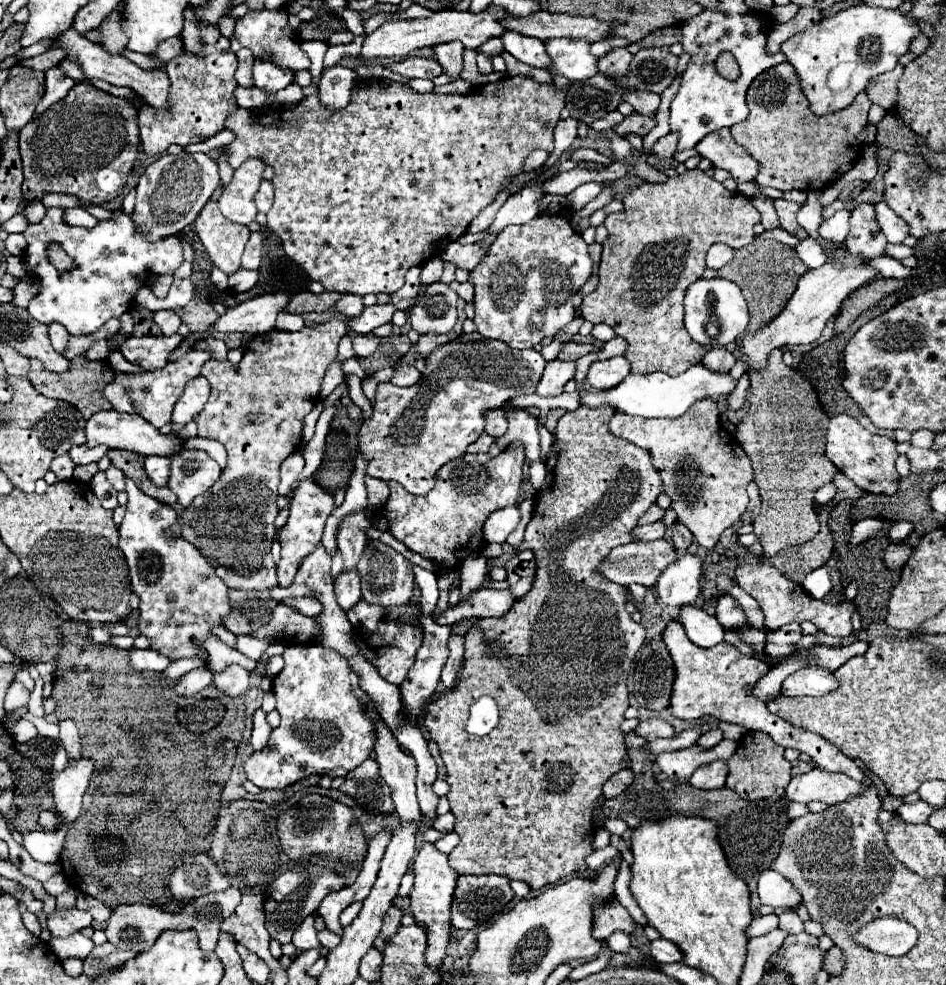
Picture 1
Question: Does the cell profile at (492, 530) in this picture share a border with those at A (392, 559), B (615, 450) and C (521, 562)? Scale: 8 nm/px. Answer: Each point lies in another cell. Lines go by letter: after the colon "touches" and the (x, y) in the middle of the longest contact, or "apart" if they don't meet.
A: apart
B: touches (495, 542)
C: apart

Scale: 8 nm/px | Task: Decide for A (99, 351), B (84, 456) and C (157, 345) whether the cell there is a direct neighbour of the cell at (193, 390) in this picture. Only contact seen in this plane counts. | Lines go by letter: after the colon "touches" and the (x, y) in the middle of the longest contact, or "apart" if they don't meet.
A: apart
B: apart
C: apart

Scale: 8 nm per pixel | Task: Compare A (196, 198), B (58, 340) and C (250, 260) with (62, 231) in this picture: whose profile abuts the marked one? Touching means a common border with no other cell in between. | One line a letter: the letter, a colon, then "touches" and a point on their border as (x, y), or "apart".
A: touches (147, 232)
B: touches (62, 326)
C: apart

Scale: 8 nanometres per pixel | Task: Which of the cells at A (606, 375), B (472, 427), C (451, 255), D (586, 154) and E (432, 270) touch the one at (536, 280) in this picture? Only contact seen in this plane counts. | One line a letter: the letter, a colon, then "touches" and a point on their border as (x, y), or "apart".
A: apart
B: touches (508, 344)
C: touches (479, 260)
D: apart
E: apart

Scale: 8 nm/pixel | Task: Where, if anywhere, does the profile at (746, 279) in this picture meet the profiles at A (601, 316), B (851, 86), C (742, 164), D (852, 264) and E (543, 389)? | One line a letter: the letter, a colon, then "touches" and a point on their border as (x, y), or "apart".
A: touches (744, 245)
B: apart
C: apart
D: touches (782, 309)
E: apart

